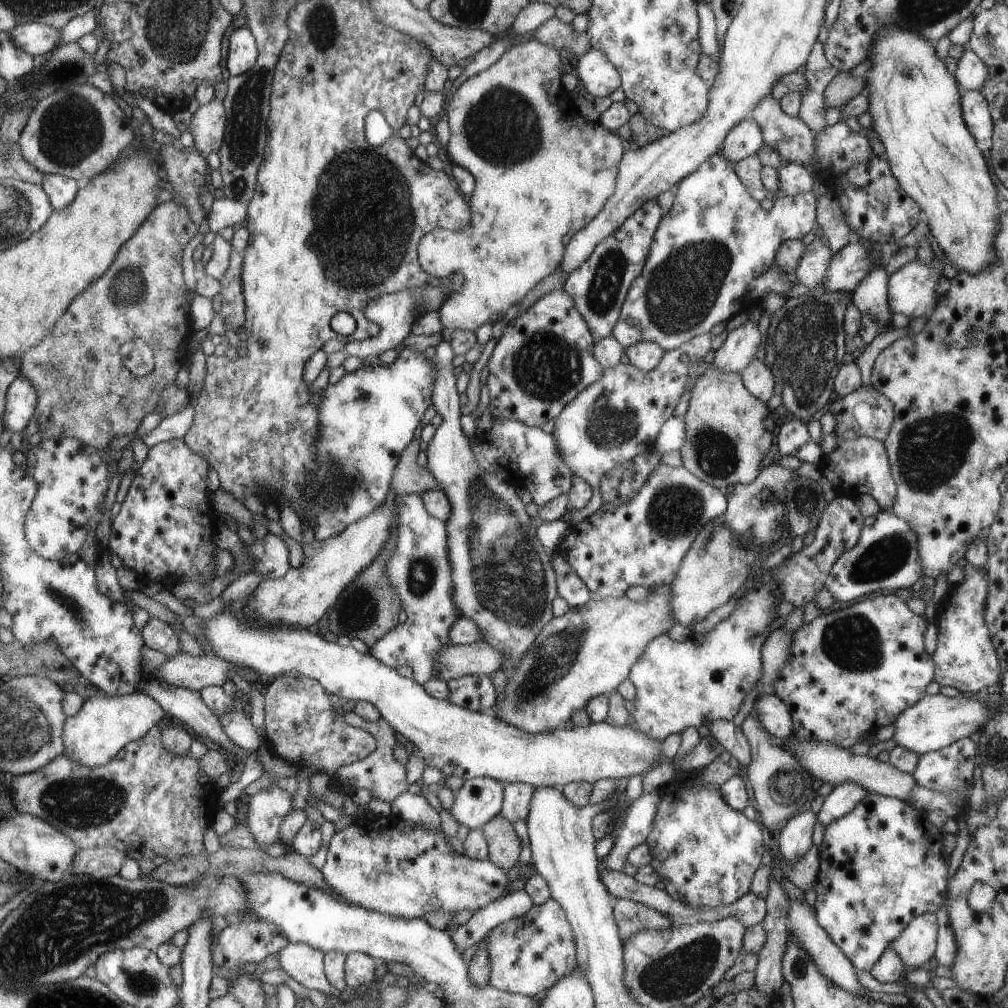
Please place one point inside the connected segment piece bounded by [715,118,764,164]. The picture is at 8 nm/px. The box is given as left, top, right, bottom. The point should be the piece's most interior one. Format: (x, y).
(744, 139)

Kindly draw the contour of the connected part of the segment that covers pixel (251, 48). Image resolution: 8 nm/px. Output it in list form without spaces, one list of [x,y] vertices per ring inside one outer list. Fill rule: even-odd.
[[[247,27],[235,29],[228,38],[225,68],[230,76],[247,72],[255,62],[256,42]]]

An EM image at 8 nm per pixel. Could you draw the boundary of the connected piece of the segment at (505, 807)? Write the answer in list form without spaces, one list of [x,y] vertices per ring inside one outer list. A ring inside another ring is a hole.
[[[504,783],[502,807],[499,814],[509,822],[524,820],[528,815],[534,786],[527,783]]]

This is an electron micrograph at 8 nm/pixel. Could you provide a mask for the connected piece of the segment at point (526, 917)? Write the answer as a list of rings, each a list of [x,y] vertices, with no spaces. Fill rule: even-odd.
[[[551,898],[543,904],[531,906],[520,917],[503,919],[497,926],[488,930],[484,942],[490,960],[488,985],[498,991],[533,997],[540,990],[547,990],[562,976],[573,972],[576,968],[576,942],[570,922],[567,922],[561,905]]]

